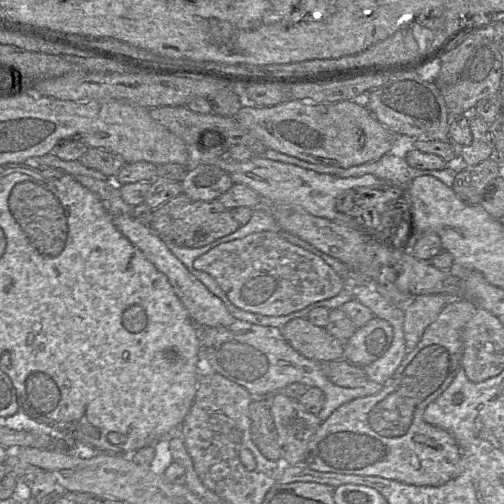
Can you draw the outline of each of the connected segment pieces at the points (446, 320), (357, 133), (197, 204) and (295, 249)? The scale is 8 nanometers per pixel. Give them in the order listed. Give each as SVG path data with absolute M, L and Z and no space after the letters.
M452 300L447 304L378 393L341 405L321 423L308 444L303 464L299 466L342 475L379 476L415 486L441 486L452 479L460 459L458 444L449 432L426 423L423 414L426 407L448 388L462 367L462 330L477 310L478 307L468 300Z
M290 99L266 107L244 104L234 117L239 123L253 131L257 138L266 145L267 149L273 149L310 163L341 168L350 168L377 161L390 151L394 134L397 134L385 128L367 107L349 100L310 104L297 99Z
M180 193L153 210L149 227L163 241L171 241L187 248L199 248L235 232L240 224L218 200L193 200Z
M270 231L252 233L219 244L199 256L194 261L194 267L211 275L234 306L264 316L286 316L315 302L333 298L345 287L341 277L320 257Z

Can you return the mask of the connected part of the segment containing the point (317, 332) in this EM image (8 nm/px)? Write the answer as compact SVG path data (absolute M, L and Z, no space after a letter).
M295 318L279 329L284 339L306 358L318 362L344 359L344 342L306 318Z

